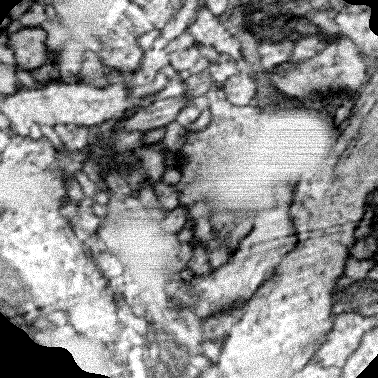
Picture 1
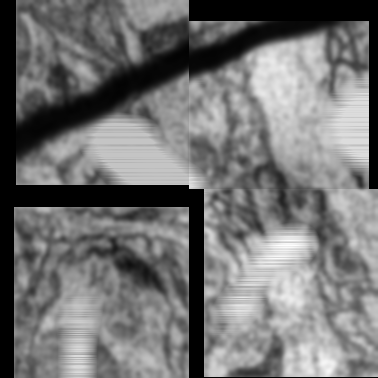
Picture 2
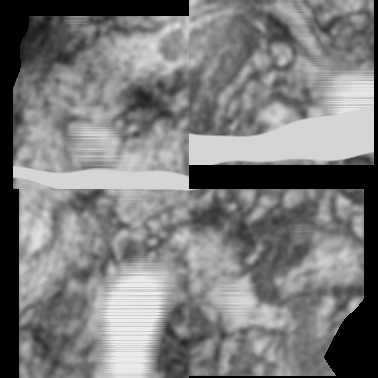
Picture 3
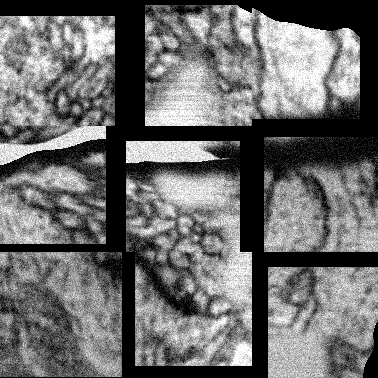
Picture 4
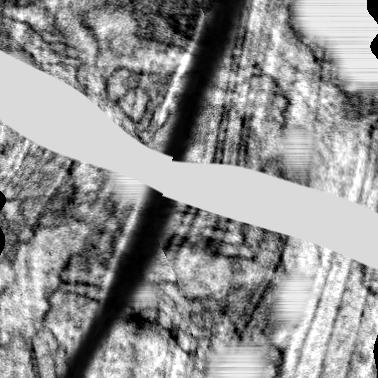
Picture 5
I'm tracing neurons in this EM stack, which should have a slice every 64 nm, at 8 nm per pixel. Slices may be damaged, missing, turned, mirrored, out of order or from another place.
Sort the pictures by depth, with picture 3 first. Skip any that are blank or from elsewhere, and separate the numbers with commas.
3, 5, 1, 4, 2

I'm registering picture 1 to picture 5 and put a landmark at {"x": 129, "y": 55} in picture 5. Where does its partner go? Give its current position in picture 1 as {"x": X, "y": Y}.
{"x": 204, "y": 29}

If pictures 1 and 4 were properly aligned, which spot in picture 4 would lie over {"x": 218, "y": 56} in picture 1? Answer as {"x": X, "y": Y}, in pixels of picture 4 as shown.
{"x": 160, "y": 49}

